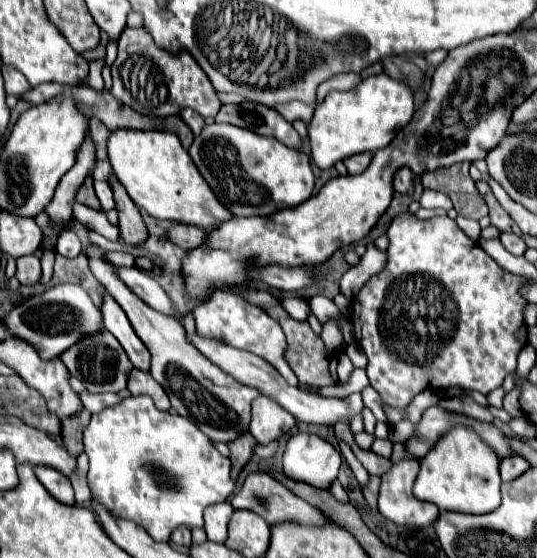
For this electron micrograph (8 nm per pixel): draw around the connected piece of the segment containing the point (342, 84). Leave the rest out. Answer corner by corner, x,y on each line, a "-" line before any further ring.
338,74
338,76
334,76
334,78
330,78
330,80
326,80
320,88
318,88
318,104
322,102
322,98
330,92
330,90
352,90
354,86
358,86
360,84
360,76
358,74

